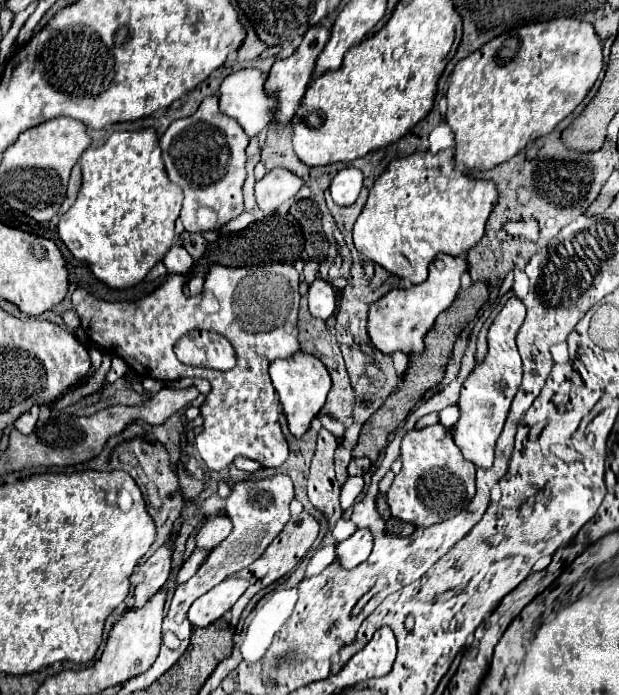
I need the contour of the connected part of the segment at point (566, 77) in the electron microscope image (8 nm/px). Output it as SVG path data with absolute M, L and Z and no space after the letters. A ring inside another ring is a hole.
M555 18L517 28L459 60L451 72L445 94L445 122L455 134L455 162L467 170L491 170L507 162L529 142L549 134L565 116L569 116L597 82L601 68L603 54L593 26L575 18Z

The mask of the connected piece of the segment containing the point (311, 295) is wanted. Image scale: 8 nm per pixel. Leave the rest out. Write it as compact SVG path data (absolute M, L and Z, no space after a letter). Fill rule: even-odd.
M317 278L307 292L307 300L309 300L309 312L315 318L327 320L333 312L335 312L335 290L329 282Z

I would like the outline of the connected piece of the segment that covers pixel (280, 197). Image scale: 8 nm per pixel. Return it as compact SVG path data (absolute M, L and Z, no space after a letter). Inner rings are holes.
M273 168L255 184L257 206L265 214L271 214L285 200L289 200L301 186L303 186L303 180L299 176L295 176L293 172L289 172L285 168Z

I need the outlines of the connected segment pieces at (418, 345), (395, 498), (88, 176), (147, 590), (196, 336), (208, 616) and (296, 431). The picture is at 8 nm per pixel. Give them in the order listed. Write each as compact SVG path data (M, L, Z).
M439 254L429 264L429 278L423 284L391 290L383 298L373 302L369 308L369 316L367 316L367 334L373 346L383 354L423 352L425 348L423 338L427 330L433 326L435 318L453 304L457 290L459 290L459 278L465 270L467 270L467 260L463 262L463 256Z
M443 424L409 430L401 442L401 462L403 468L387 492L387 502L391 514L403 522L415 526L437 524L463 512L475 496L475 464L463 458L451 428Z
M153 128L135 132L115 132L99 148L87 148L79 160L83 170L83 186L77 202L61 216L57 230L69 252L87 264L97 280L115 290L139 284L149 270L165 256L175 242L175 220L179 218L179 188L165 174L159 136Z
M165 542L151 558L147 558L141 566L137 566L137 572L143 576L143 580L135 586L129 610L143 608L155 596L155 592L159 592L159 588L165 584L171 570L171 550L173 546Z
M193 330L175 344L179 360L189 366L207 366L215 370L231 370L235 366L235 352L229 340L217 332Z
M227 578L215 588L211 588L207 594L199 596L195 604L189 608L189 622L195 628L205 628L217 618L221 618L231 606L241 598L241 594L247 590L247 580L241 578Z
M295 352L289 358L275 360L269 366L269 376L271 376L271 382L273 382L275 390L277 390L277 394L279 394L279 400L281 400L283 412L287 416L291 434L301 438L307 432L311 418L317 416L319 410L323 408L325 398L327 398L327 394L331 390L331 376L327 372L325 364L319 358L311 356L311 354Z

